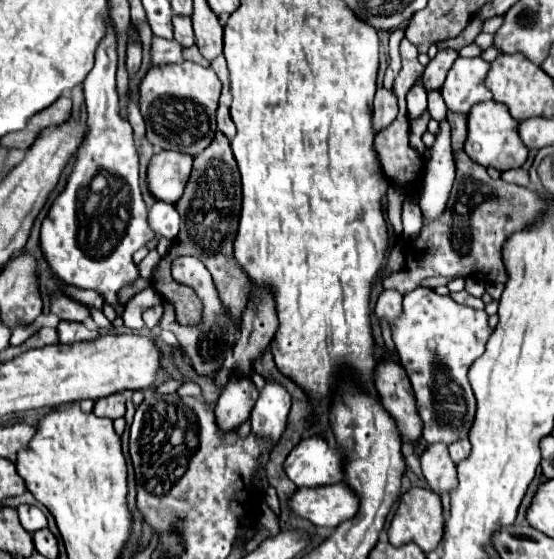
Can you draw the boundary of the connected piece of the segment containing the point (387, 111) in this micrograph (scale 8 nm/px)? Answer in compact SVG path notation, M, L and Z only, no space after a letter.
M378 87L374 97L374 129L380 131L382 127L388 127L398 115L398 99L394 97L392 89Z

